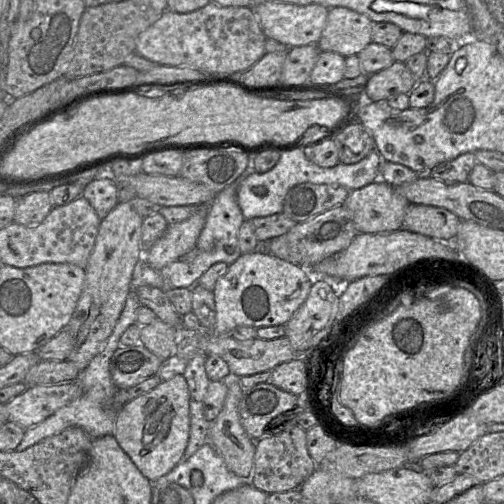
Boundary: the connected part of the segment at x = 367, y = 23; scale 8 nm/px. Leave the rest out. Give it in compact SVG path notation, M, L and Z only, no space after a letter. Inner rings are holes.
M346 7L329 8L325 26L317 43L319 51L344 58L358 55L371 42L372 21Z

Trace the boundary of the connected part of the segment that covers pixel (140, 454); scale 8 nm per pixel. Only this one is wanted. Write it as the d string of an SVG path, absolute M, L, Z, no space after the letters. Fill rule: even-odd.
M183 375L162 381L148 393L127 402L117 412L113 436L139 471L152 483L181 460L190 431L189 389Z

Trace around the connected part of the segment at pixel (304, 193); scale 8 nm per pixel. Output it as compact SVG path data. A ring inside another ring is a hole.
M301 183L286 194L282 213L296 223L305 222L329 209L341 206L350 192L338 185Z

